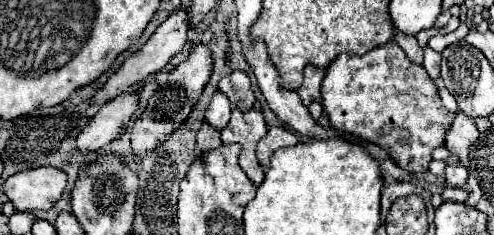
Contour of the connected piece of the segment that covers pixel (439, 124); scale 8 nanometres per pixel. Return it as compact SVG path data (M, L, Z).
M390 39L386 45L380 45L378 49L368 51L362 57L350 53L338 55L328 65L322 81L322 105L336 131L362 137L364 141L382 147L398 167L410 169L414 173L428 171L432 151L444 143L444 135L450 129L456 115L442 105L438 89L434 87L426 69L422 65L414 65L400 49L396 39Z

